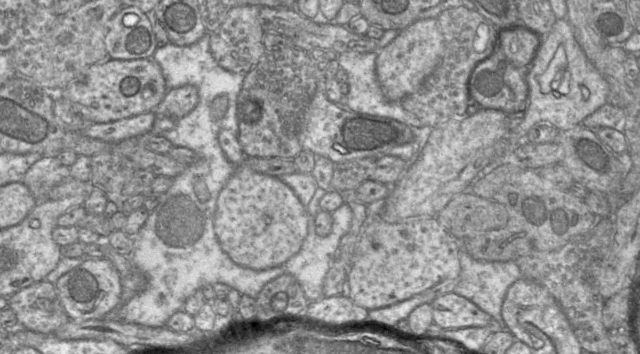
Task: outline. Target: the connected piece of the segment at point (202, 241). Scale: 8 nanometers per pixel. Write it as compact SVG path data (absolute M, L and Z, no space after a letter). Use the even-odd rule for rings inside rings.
M206 33L197 42L187 46L178 46L168 43L158 47L153 59L160 66L165 78L167 89L177 88L183 85L193 85L198 90L199 102L195 108L186 116L175 122L173 129L162 133L162 137L172 143L174 147L187 148L194 151L199 159L191 165L186 166L184 171L173 178L171 187L159 197L157 207L150 212L150 215L134 236L134 251L131 260L147 279L146 288L130 299L125 305L119 306L113 313L113 318L117 320L134 323L147 327L164 327L169 318L177 311L183 310L186 299L195 291L205 285L223 283L239 291L242 295L248 295L254 299L258 296L262 288L270 281L283 275L292 275L302 287L309 302L317 301L323 296L323 282L325 276L338 257L338 248L341 238L349 231L353 219L353 213L348 204L342 204L338 209L331 213L333 223L329 235L320 237L315 231L314 218L320 210L319 203L327 191L319 188L311 174L293 173L277 176L280 181L289 186L301 204L306 207L308 214L308 232L300 250L280 266L266 270L253 270L236 264L222 250L214 232L213 221L216 211L216 202L220 191L232 176L235 167L224 155L219 141L218 134L225 129L237 136L238 124L236 117L236 102L241 91L244 75L227 71L220 67L213 58L210 51L210 33ZM201 189L207 189L210 194L208 201L201 201L197 196Z

